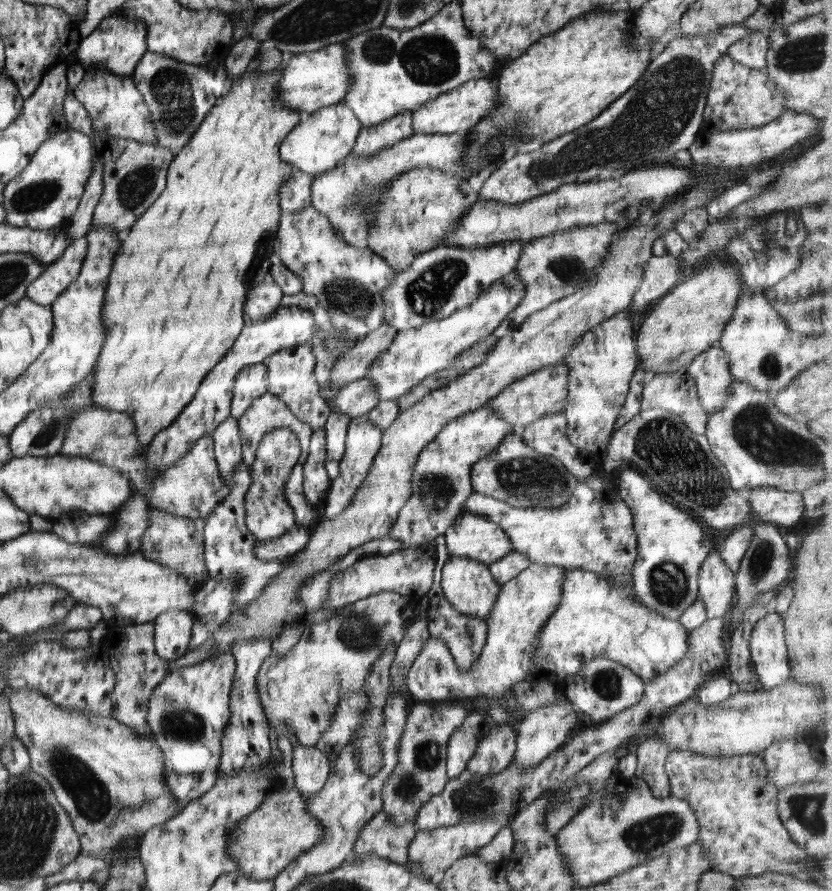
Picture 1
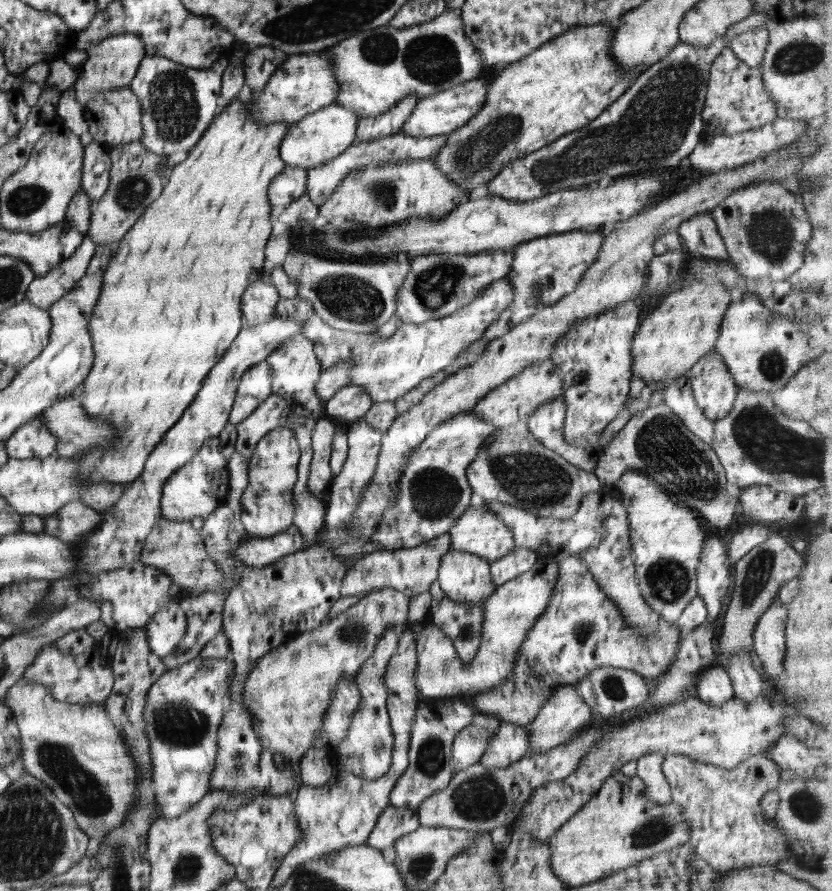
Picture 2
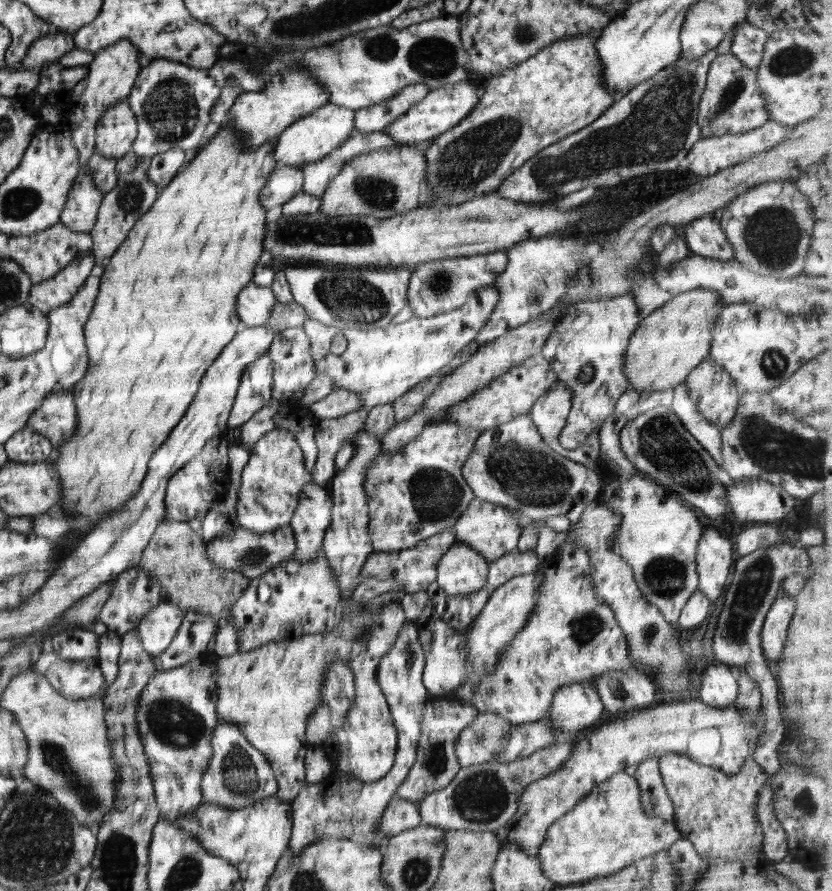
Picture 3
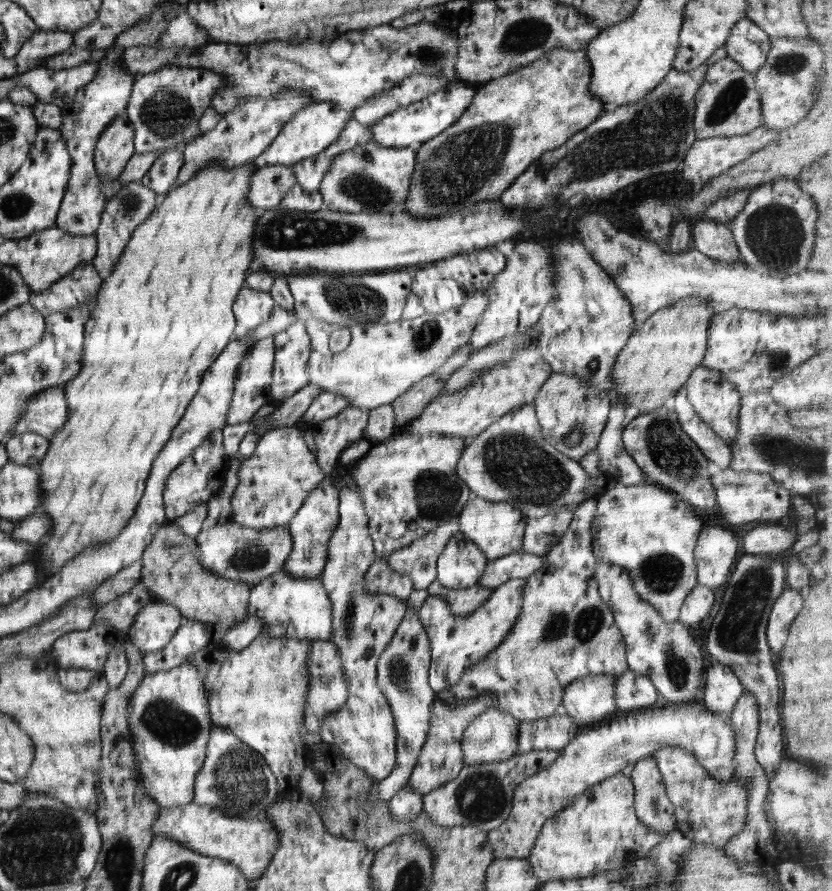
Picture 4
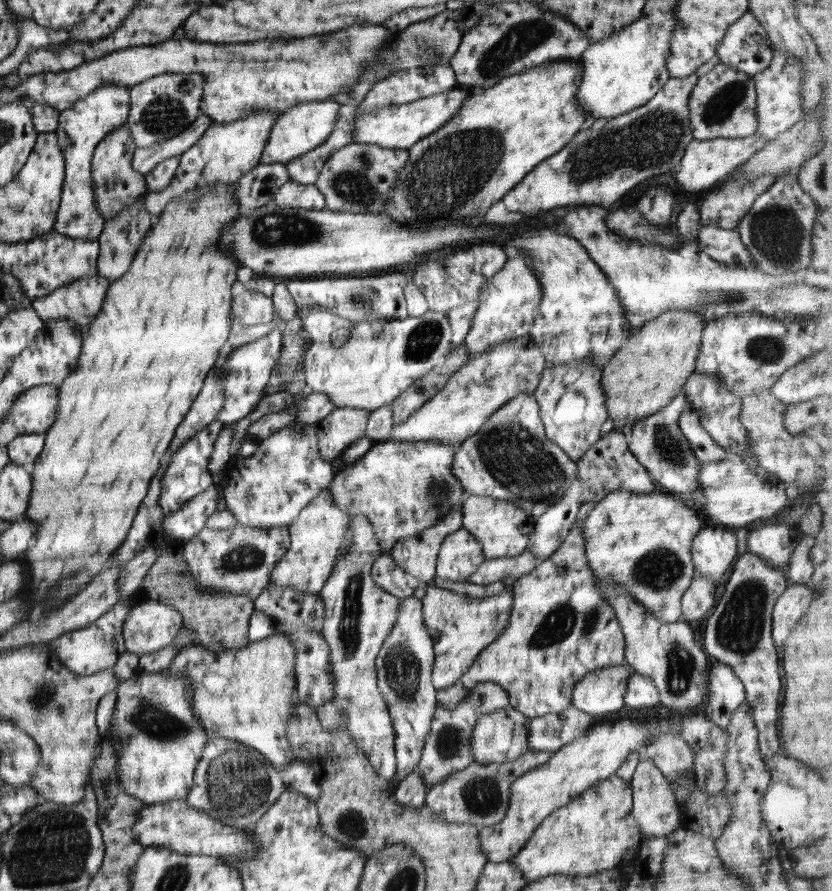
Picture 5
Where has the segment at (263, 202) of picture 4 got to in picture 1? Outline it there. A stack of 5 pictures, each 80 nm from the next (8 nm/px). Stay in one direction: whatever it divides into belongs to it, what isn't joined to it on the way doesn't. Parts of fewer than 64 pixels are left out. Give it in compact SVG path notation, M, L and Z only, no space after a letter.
M292 167L290 180L284 182L278 190L281 214L299 212L302 208L311 205L311 181L312 177L309 174Z

